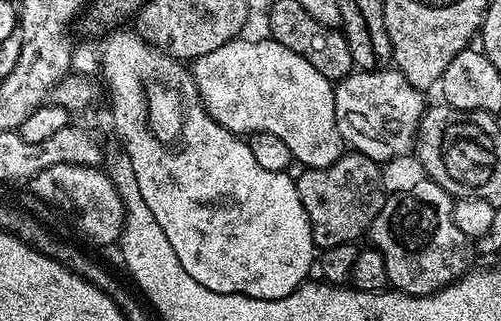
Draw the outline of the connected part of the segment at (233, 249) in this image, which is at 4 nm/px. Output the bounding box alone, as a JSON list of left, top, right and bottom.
[101,29,315,299]

